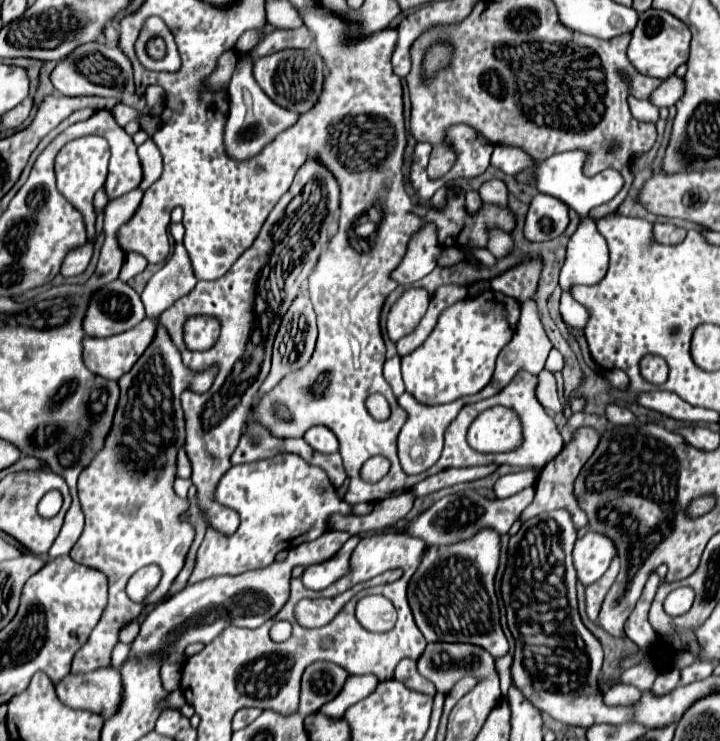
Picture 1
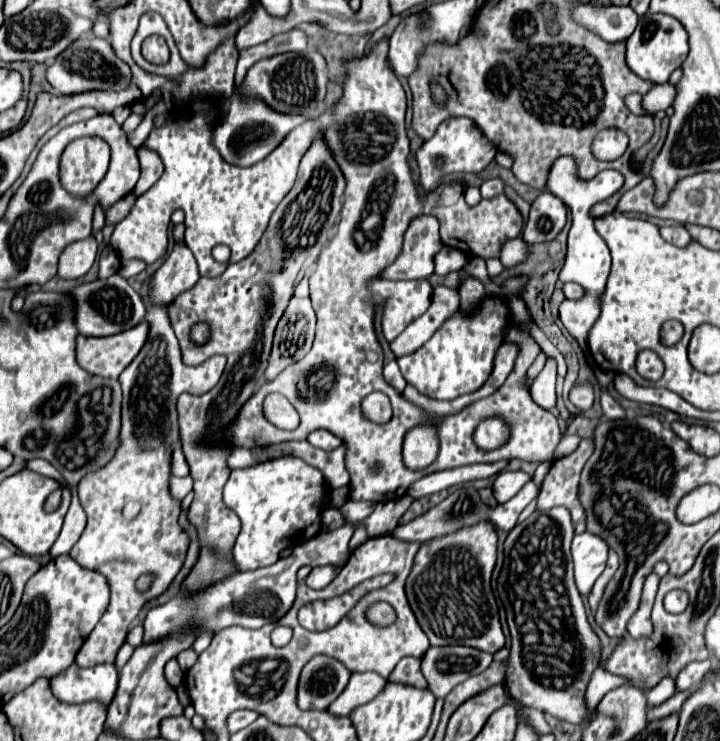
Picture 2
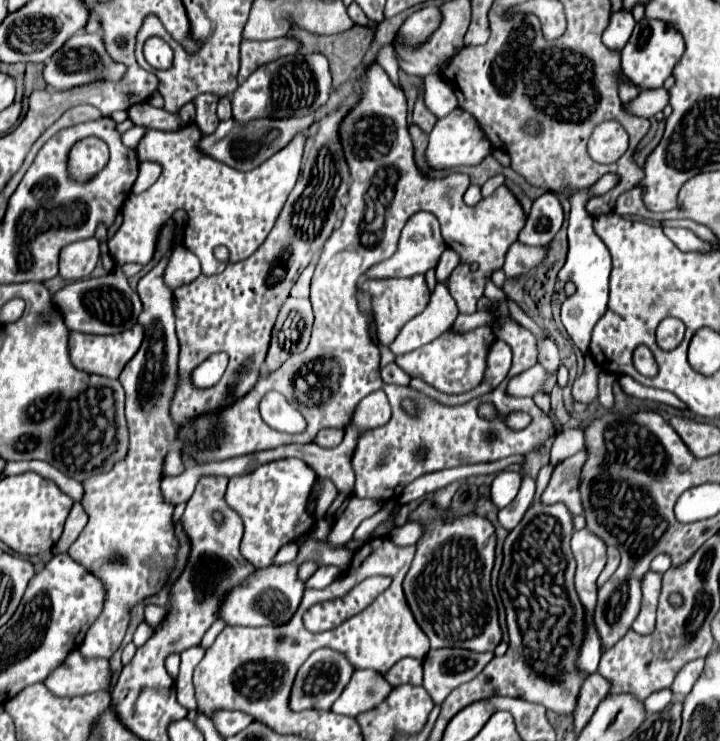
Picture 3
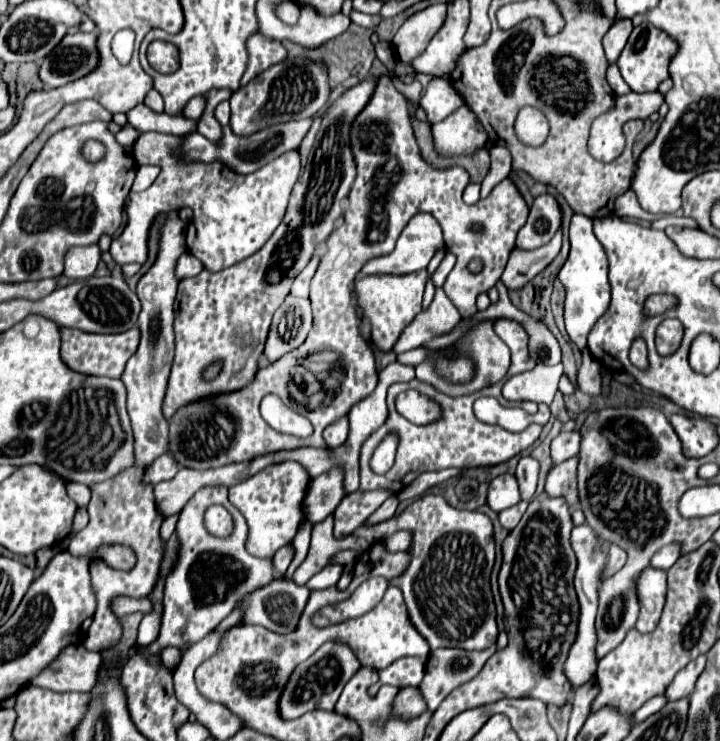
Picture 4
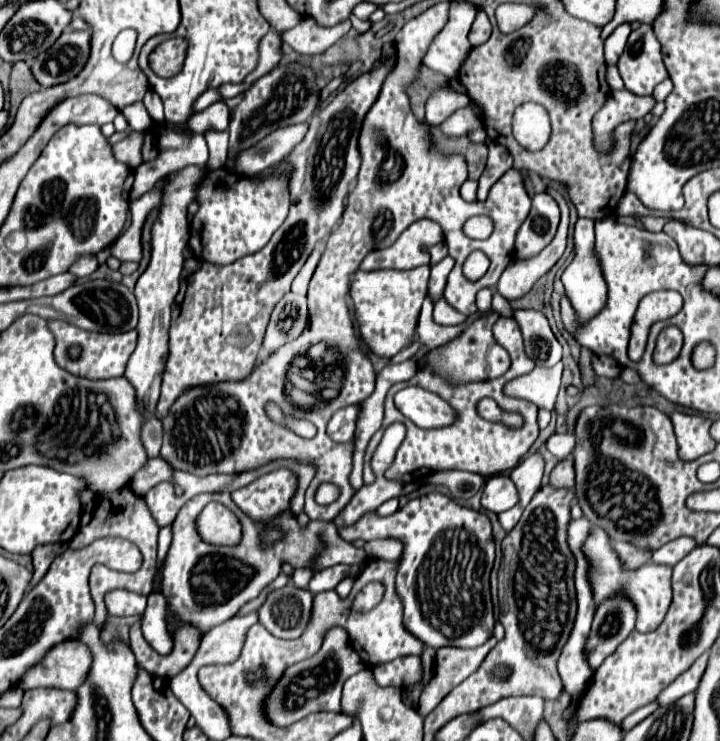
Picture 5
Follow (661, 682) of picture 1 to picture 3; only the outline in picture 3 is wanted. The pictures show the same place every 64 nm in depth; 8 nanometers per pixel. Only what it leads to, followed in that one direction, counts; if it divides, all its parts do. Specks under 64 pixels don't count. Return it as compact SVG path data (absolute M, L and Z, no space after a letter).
M666 688L664 692L654 692L652 696L648 696L648 700L644 700L644 710L646 714L652 714L658 710L664 710L670 702L672 702L672 692L670 688Z

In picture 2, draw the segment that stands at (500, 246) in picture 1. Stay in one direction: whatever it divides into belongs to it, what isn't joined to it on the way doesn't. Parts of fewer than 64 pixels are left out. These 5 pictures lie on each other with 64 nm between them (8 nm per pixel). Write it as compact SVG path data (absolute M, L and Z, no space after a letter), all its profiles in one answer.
M516 238L516 240L508 240L508 244L504 244L502 248L502 254L500 254L500 262L506 266L506 268L514 268L518 264L522 264L526 258L528 258L528 246L524 244L522 238Z

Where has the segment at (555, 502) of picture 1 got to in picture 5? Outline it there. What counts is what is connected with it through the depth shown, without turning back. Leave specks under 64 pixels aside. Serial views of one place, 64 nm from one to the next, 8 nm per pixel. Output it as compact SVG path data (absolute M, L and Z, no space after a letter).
M572 458L562 460L562 462L554 468L554 472L552 472L552 476L550 476L550 484L552 484L554 488L572 488L572 486L574 486Z

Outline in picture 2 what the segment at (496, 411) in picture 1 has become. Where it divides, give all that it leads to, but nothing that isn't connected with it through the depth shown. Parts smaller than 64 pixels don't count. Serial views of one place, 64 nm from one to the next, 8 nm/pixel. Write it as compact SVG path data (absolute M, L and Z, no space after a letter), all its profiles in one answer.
M488 418L476 428L474 440L484 450L500 448L508 440L508 426L500 418Z

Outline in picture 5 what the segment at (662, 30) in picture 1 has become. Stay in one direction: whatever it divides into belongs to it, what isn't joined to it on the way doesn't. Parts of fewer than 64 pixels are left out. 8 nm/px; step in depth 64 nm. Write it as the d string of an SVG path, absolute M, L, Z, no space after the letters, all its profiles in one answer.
M642 24L630 34L626 50L618 60L618 70L626 90L636 96L650 96L656 84L668 78L662 62L660 42L648 24Z

